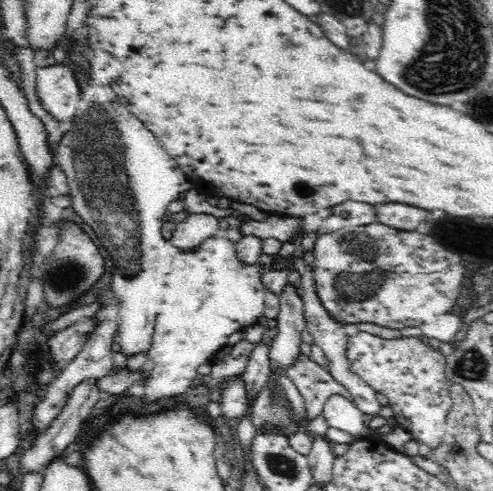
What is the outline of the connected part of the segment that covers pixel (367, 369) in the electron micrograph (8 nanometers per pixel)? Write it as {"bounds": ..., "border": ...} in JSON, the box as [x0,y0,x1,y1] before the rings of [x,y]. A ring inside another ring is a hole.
{"bounds":[345,331,452,448],"border":[[[357,331],[356,334],[348,336],[346,348],[345,355],[349,362],[349,369],[364,380],[366,384],[369,384],[376,393],[382,393],[386,396],[388,405],[394,412],[393,416],[397,426],[412,433],[414,439],[436,448],[440,444],[442,434],[444,434],[448,408],[452,406],[448,377],[445,374],[445,355],[441,351],[432,349],[426,339],[420,337],[387,338],[364,331]]]}

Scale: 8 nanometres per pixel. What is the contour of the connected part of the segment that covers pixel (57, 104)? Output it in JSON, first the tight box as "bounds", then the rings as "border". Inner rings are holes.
{"bounds":[36,63,80,123],"border":[[[61,63],[44,68],[37,67],[36,94],[44,110],[59,123],[74,118],[80,90],[69,66]]]}

